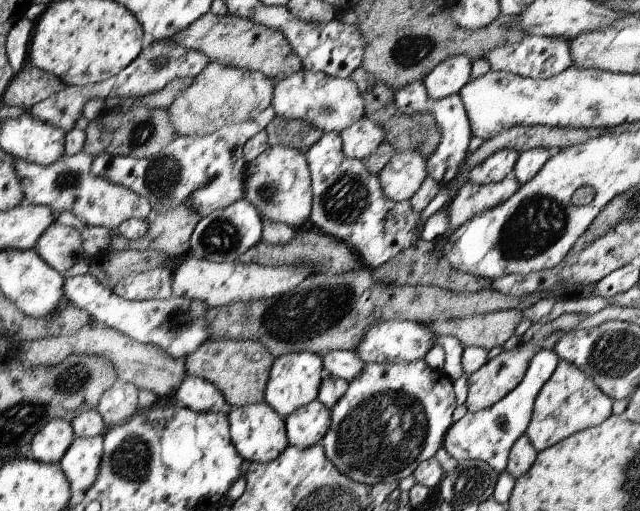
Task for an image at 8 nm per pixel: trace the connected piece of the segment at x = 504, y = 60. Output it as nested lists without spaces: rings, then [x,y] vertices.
[[[527,35],[513,46],[495,48],[484,56],[491,64],[491,71],[510,72],[533,80],[551,78],[573,65],[570,41],[559,37]]]

